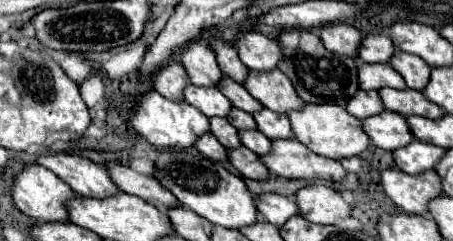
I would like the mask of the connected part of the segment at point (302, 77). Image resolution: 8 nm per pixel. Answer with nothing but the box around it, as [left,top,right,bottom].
[279,29,357,107]

